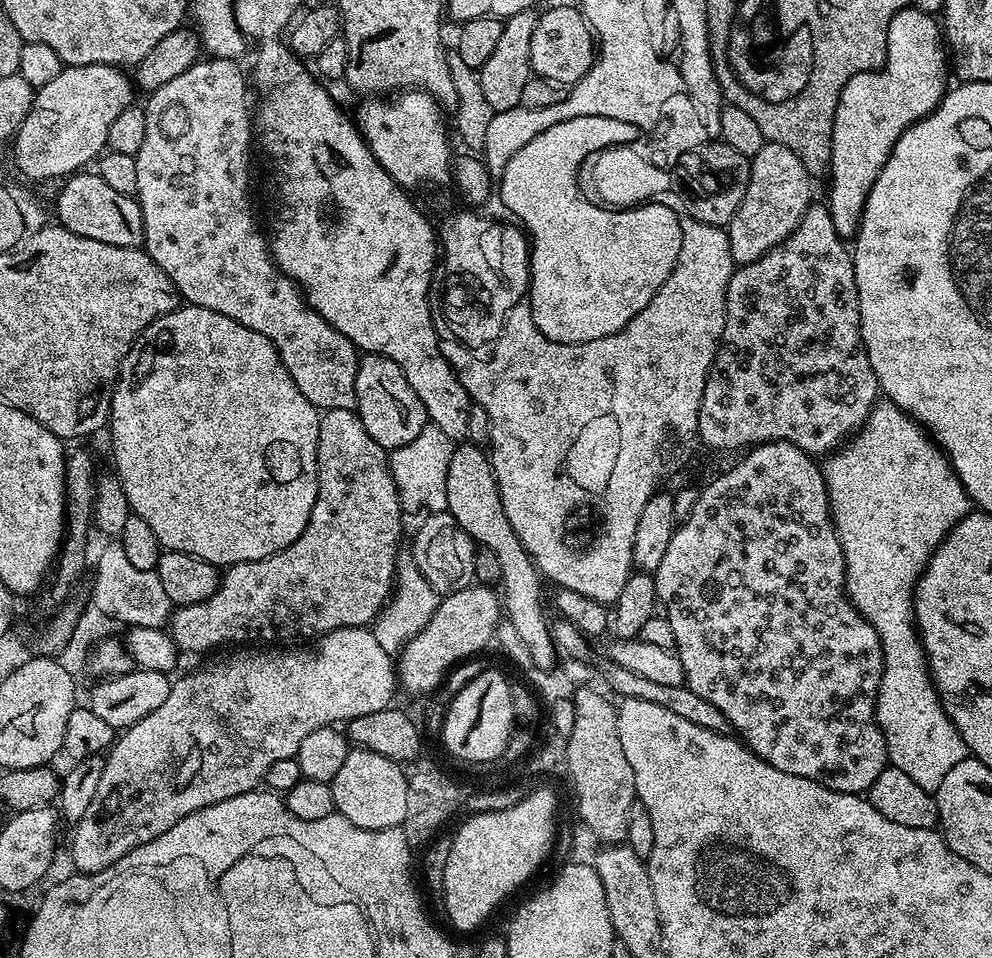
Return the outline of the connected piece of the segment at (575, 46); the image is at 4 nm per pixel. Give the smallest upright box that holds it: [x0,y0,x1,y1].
[530,7,597,86]

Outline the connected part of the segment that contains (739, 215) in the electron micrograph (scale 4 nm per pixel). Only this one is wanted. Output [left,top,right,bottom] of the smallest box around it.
[726,142,814,265]

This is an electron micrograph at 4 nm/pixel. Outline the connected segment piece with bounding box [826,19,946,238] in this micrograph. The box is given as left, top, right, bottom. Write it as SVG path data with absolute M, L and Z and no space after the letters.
M920 20L920 24L916 24L916 28L908 28L908 32L904 32L904 36L888 36L888 53L884 59L884 67L874 72L863 72L854 78L850 78L850 82L846 82L846 86L840 95L840 101L836 107L834 114L834 134L832 135L832 166L830 169L830 177L832 176L832 189L828 192L826 203L830 214L834 218L834 230L838 230L838 234L845 238L855 237L856 230L860 226L860 215L864 209L866 198L870 194L870 190L874 186L874 182L878 178L878 174L882 170L882 166L886 166L886 158L890 158L890 154L894 150L894 146L898 142L898 138L911 124L917 124L923 116L929 116L935 108L940 105L943 98L946 85L944 85L944 64L946 68L946 56L942 51L942 28L939 23L929 20Z

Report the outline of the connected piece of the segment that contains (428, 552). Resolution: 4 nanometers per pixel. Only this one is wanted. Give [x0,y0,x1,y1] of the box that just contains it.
[410,511,477,596]

